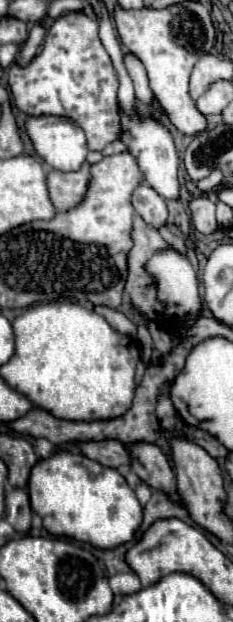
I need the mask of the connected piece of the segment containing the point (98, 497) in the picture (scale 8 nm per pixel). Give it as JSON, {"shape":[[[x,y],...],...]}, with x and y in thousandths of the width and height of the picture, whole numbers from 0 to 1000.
{"shape":[[[258,725],[215,738],[163,741],[129,760],[120,789],[137,822],[180,831],[215,860],[309,863],[412,883],[489,883],[549,873],[609,844],[609,812],[541,770],[352,728]]]}

